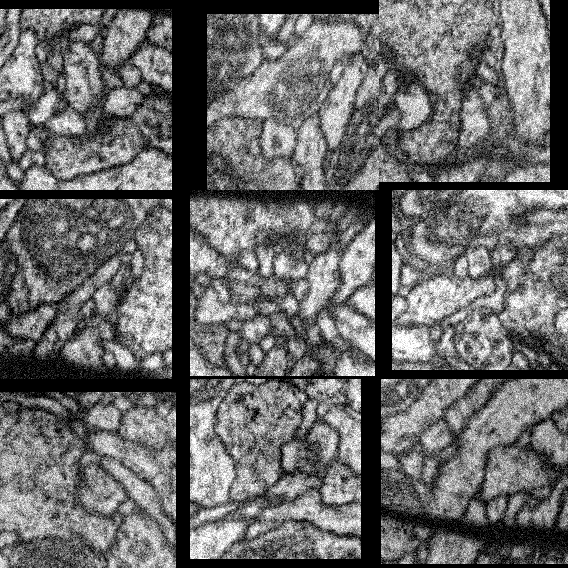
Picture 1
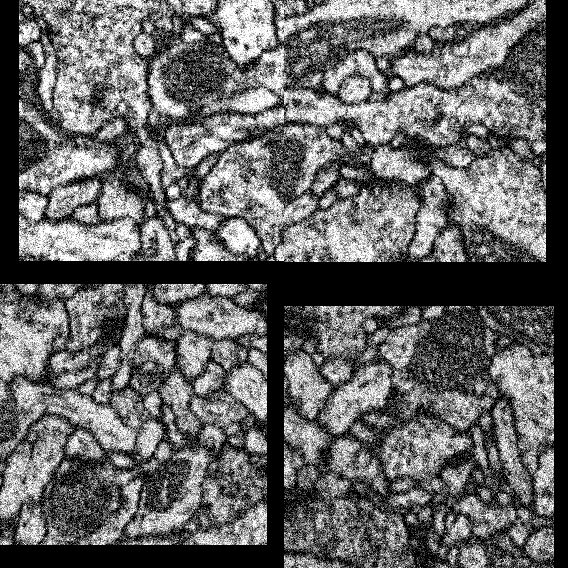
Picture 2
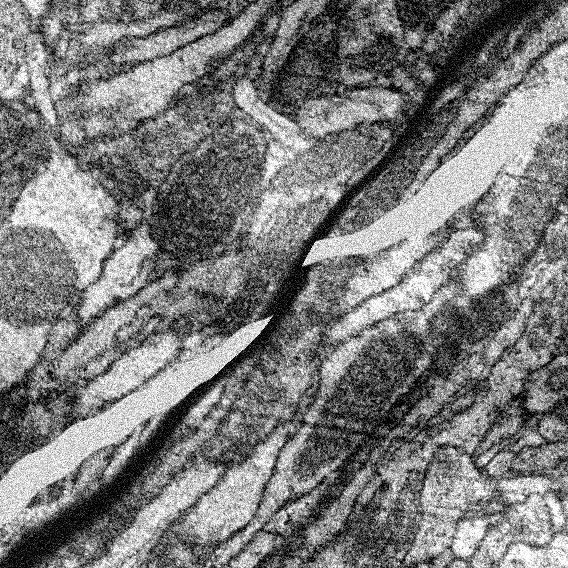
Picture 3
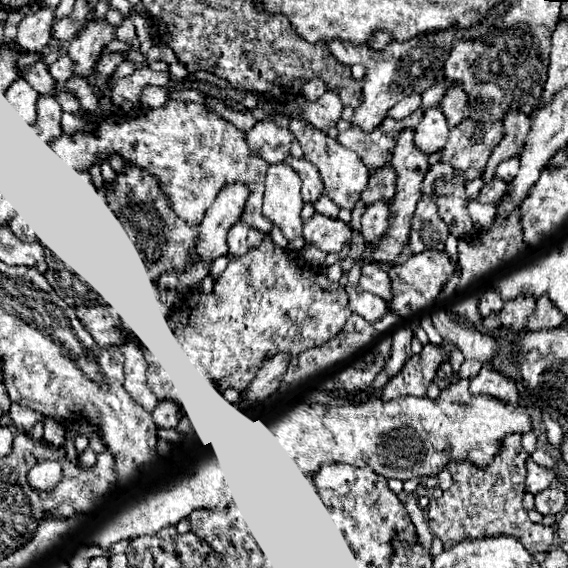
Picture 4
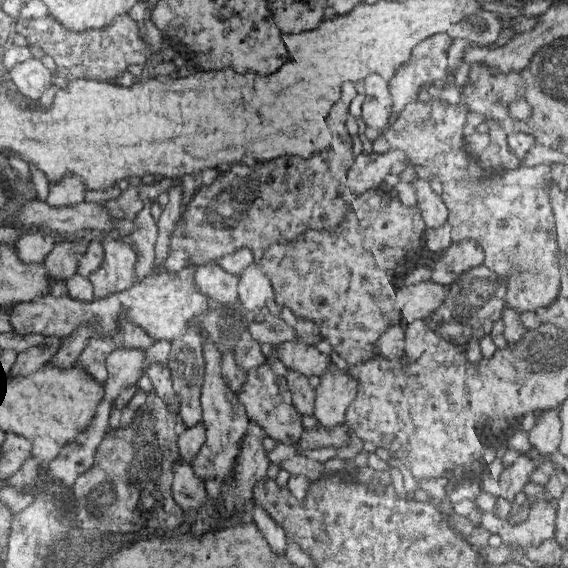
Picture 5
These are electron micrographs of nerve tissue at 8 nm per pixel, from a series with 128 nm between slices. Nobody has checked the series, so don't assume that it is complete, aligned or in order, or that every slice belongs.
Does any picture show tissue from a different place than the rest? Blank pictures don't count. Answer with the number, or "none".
3

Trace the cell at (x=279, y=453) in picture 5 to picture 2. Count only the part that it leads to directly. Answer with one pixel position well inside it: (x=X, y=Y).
(x=219, y=408)

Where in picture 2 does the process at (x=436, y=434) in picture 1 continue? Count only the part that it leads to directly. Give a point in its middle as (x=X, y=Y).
(x=89, y=215)

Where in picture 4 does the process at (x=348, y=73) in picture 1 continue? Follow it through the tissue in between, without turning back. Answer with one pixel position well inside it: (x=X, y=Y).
(x=430, y=134)

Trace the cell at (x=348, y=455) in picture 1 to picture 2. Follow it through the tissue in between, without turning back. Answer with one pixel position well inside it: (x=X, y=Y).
(x=361, y=63)

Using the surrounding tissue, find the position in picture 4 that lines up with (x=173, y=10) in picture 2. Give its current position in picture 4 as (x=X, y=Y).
(x=419, y=509)

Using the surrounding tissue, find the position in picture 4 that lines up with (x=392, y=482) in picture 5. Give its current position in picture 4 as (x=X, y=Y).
(x=225, y=94)

